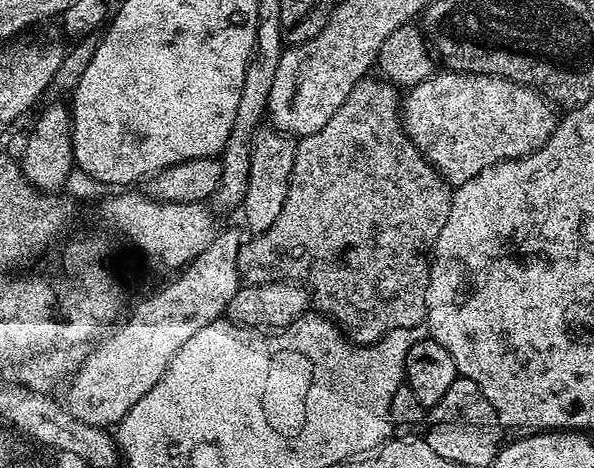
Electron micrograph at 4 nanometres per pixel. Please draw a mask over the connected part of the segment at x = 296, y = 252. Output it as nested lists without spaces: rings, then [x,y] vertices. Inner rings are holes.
[[[364,78],[359,85],[349,94],[349,98],[317,130],[317,134],[302,137],[295,145],[293,158],[293,174],[289,182],[289,194],[285,198],[285,206],[281,206],[281,215],[277,222],[269,226],[269,230],[252,235],[251,241],[244,243],[239,249],[239,275],[248,284],[268,284],[278,280],[290,280],[306,286],[319,299],[319,304],[324,313],[329,314],[340,329],[351,328],[350,335],[354,343],[360,346],[375,344],[383,336],[388,336],[393,330],[402,328],[418,328],[427,319],[427,287],[431,277],[431,258],[435,250],[435,243],[441,234],[441,226],[445,226],[445,218],[449,218],[451,209],[452,185],[444,180],[429,161],[424,158],[419,147],[407,137],[401,119],[401,92],[394,84],[382,78]]]

